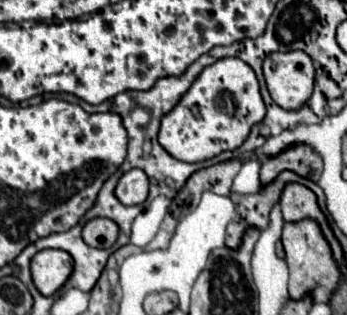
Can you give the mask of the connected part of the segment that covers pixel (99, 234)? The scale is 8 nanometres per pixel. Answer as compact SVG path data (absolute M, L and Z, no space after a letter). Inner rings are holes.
M92 219L82 227L82 239L90 247L108 249L118 237L118 225L112 219Z

